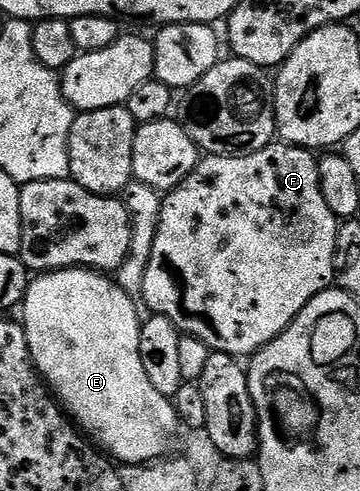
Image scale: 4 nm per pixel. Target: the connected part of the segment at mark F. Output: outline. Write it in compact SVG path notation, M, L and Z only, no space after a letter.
M272 144L261 148L261 152L253 152L249 156L236 158L217 158L207 156L200 161L198 168L183 181L176 190L170 191L162 199L159 227L156 239L153 240L153 252L149 256L149 268L145 268L145 288L143 295L149 304L152 314L160 314L178 328L180 335L196 338L205 344L207 349L216 354L232 356L250 356L258 352L262 346L269 344L317 296L322 290L332 289L335 278L335 245L339 242L340 219L325 204L325 196L321 196L321 180L319 179L319 163L316 155L301 146Z

